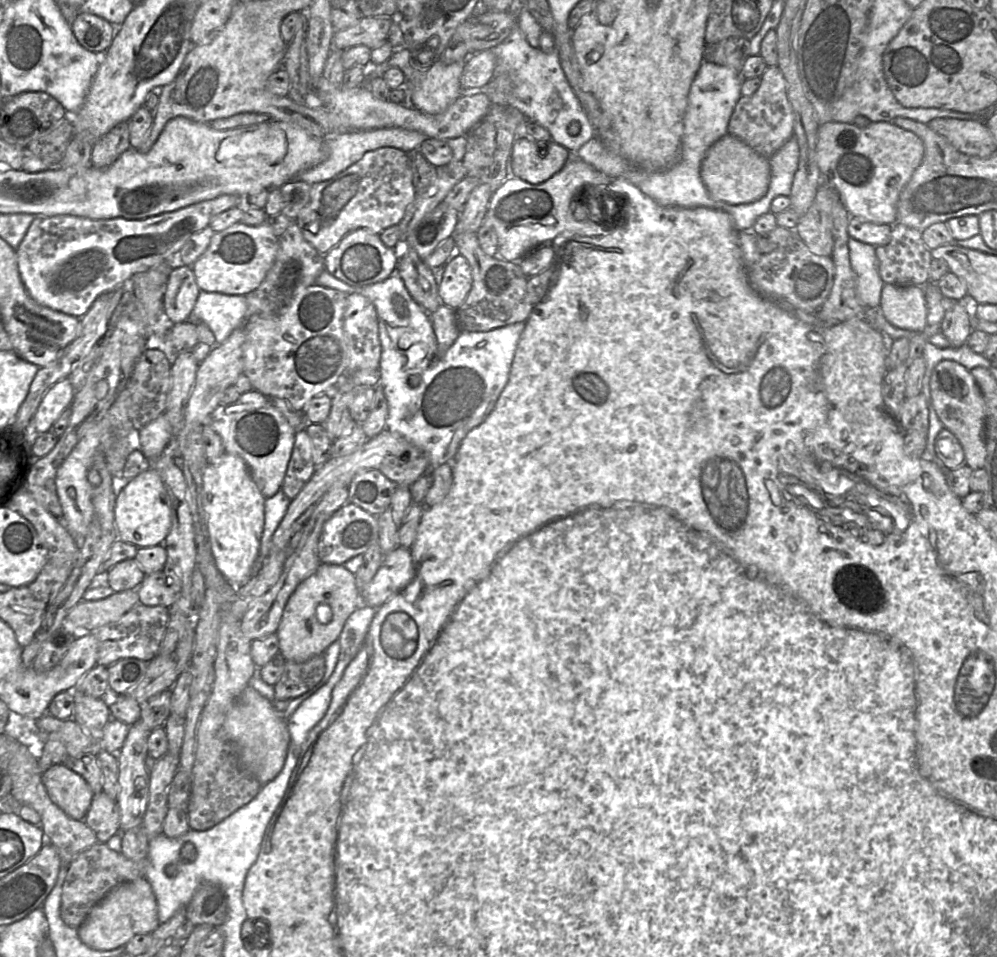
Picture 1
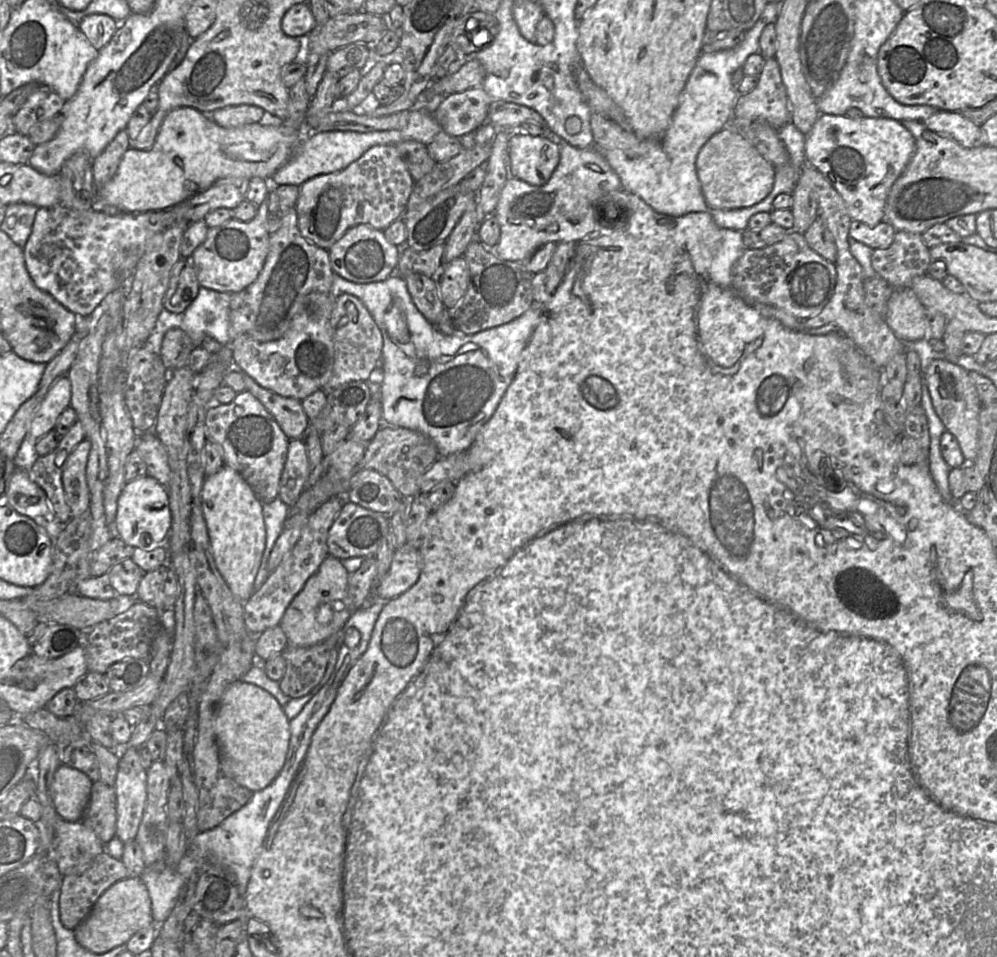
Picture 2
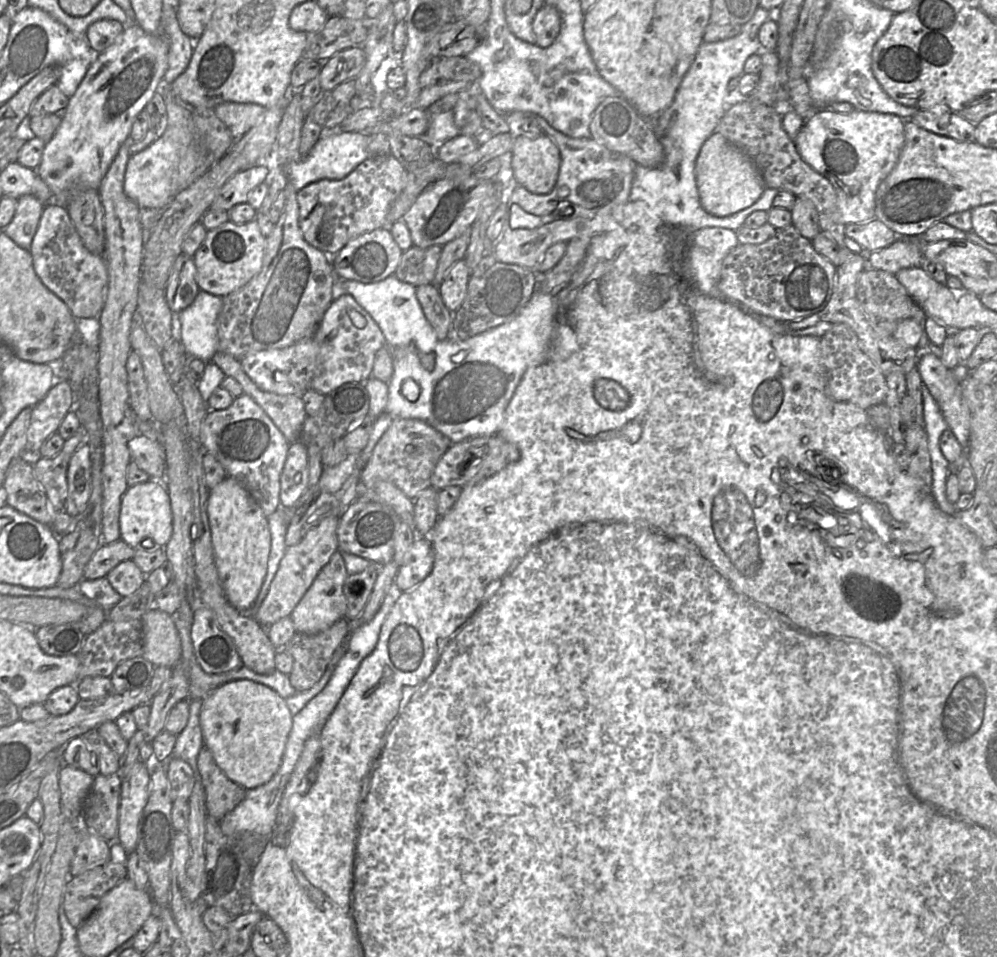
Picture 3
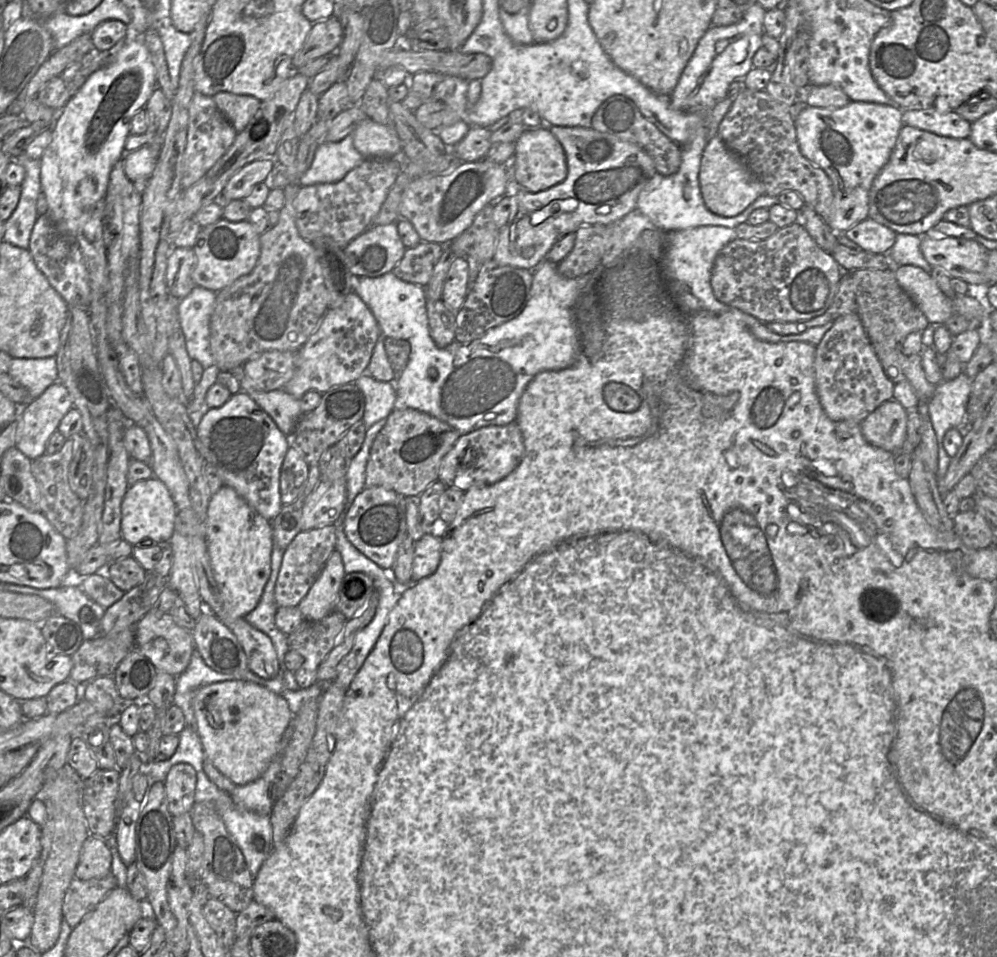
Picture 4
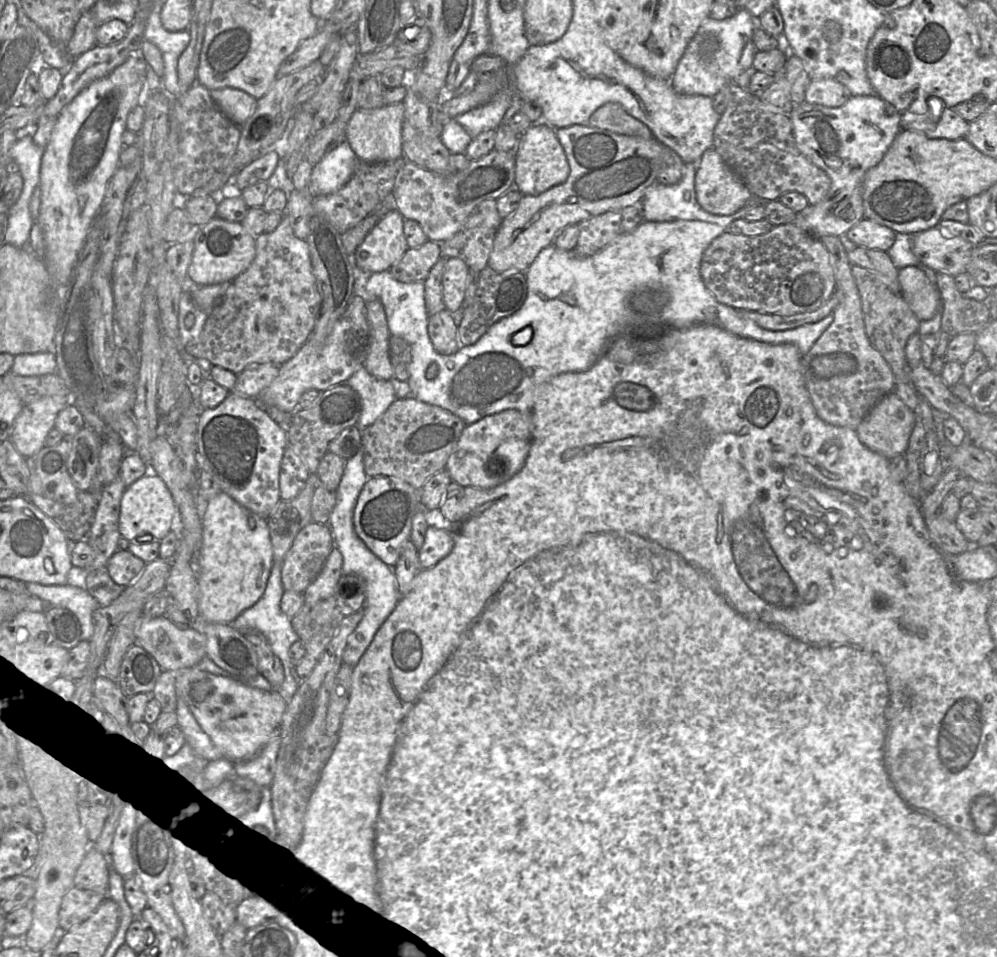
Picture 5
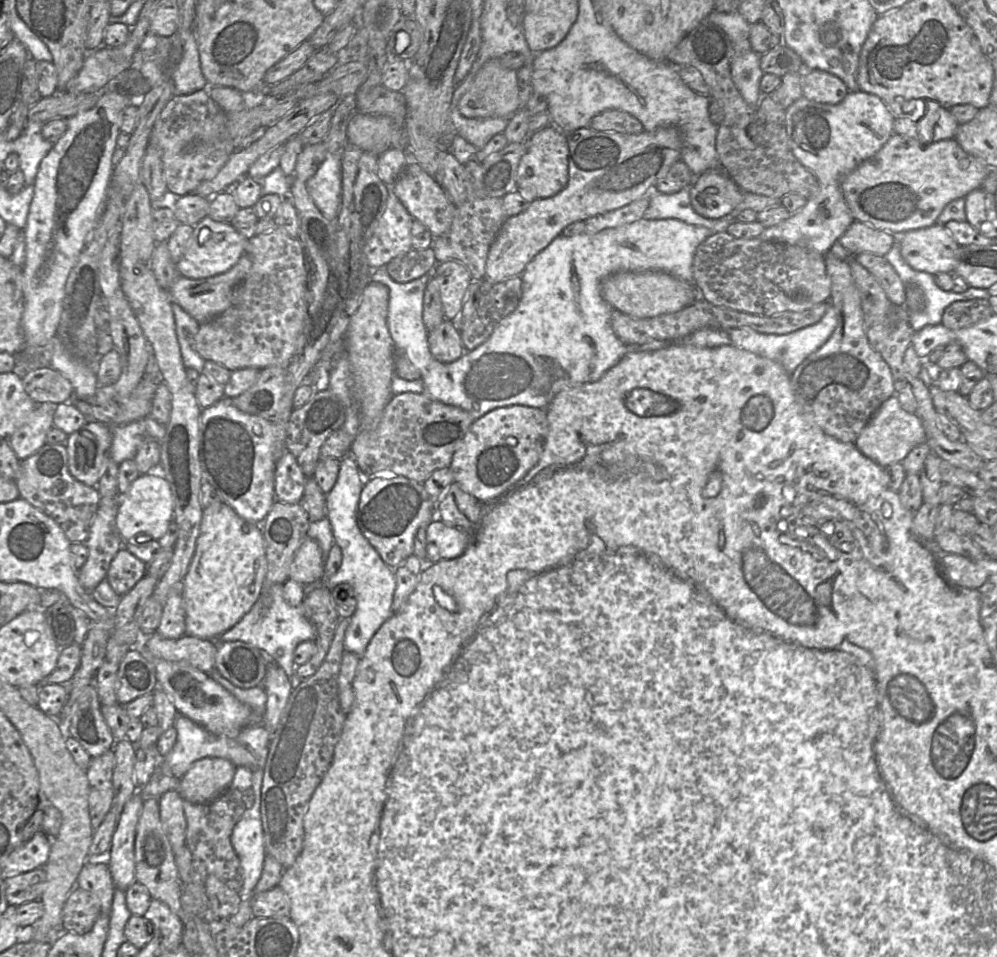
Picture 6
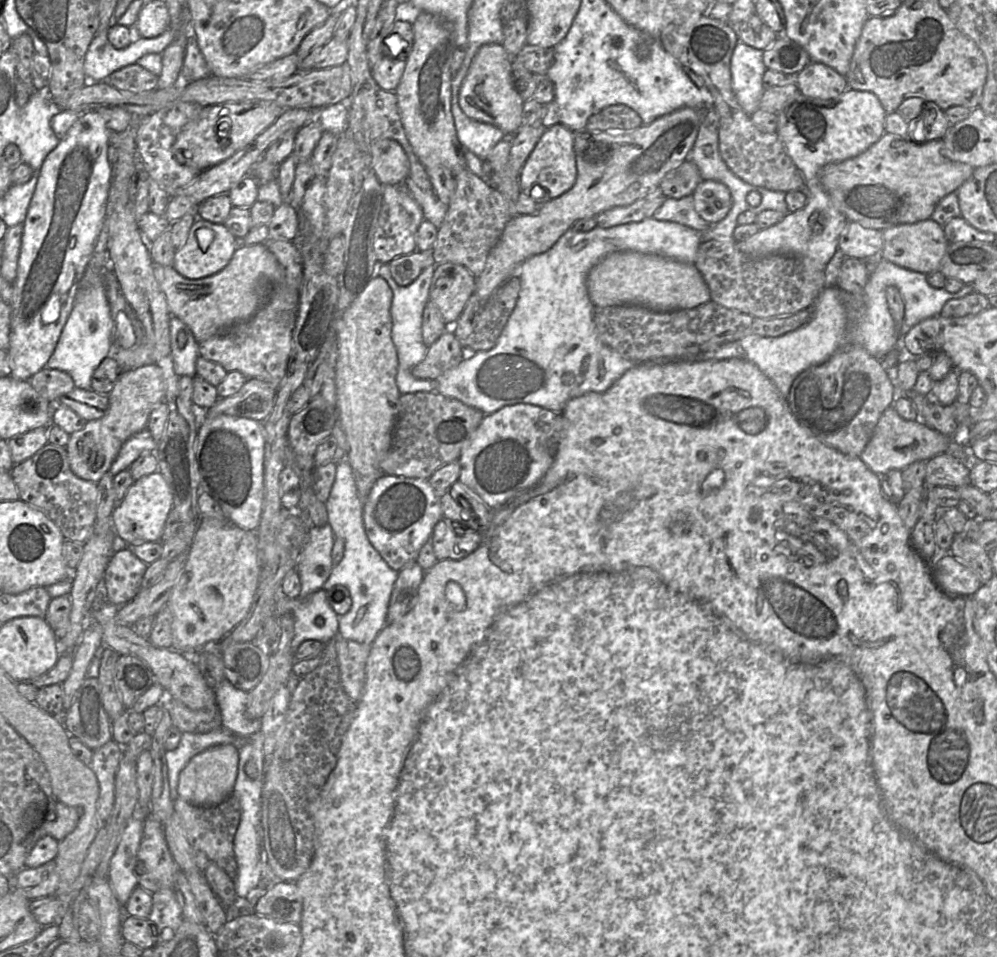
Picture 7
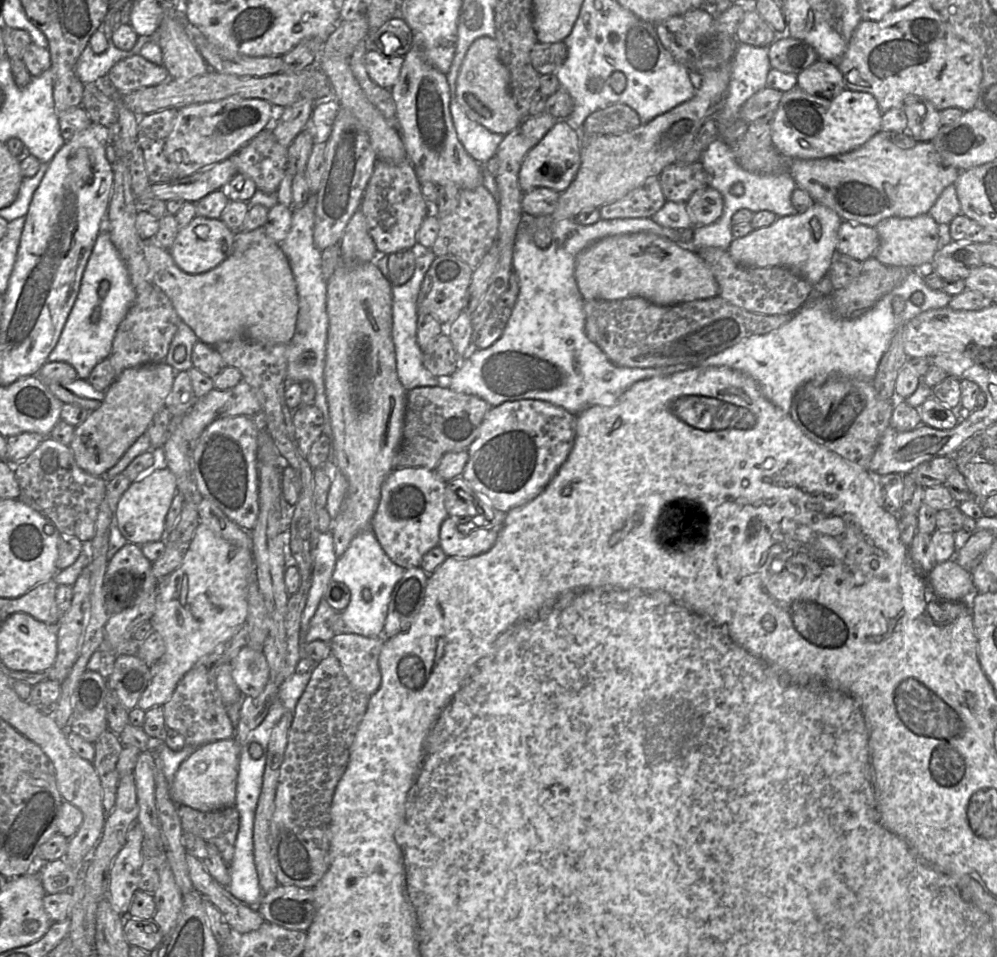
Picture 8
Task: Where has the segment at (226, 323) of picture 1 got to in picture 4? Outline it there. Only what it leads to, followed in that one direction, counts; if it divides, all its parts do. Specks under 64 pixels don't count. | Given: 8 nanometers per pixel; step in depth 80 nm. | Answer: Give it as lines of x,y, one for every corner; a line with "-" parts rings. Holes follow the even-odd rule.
194,287
178,304
180,327
187,353
204,369
216,365
210,349
210,320
216,305
213,291

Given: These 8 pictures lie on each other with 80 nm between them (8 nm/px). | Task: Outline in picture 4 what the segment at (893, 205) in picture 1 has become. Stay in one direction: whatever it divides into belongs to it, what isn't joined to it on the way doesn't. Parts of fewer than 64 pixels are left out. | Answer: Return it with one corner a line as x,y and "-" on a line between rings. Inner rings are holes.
850,101
841,108
818,108
810,105
794,120
801,153
829,176
833,184
834,200
828,226
836,233
848,229
869,217
869,194
873,181
888,163
904,126
903,110
896,105

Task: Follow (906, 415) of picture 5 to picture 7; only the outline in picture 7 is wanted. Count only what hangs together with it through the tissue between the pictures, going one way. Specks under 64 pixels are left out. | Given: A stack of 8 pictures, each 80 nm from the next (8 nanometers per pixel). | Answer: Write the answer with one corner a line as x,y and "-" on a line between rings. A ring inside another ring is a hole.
891,405
881,415
860,458
871,471
878,475
892,469
902,471
916,461
927,461
936,455
946,452
951,439
962,439
964,433
965,430
959,426
956,435
946,436
927,426
920,419
913,421
903,419

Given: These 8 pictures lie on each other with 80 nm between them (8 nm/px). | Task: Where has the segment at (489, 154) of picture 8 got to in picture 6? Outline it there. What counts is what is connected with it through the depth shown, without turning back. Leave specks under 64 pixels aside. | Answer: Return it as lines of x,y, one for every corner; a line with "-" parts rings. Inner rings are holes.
452,99
449,110
455,134
463,137
478,150
482,149
494,135
504,132
509,119
503,117
467,118
459,112
458,102
459,99

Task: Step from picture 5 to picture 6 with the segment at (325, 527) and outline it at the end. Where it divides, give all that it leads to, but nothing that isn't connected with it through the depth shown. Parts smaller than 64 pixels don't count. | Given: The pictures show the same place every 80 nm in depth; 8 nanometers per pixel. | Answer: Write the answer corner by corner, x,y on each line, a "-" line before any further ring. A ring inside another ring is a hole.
306,537
291,564
289,578
305,586
321,580
325,560
316,540

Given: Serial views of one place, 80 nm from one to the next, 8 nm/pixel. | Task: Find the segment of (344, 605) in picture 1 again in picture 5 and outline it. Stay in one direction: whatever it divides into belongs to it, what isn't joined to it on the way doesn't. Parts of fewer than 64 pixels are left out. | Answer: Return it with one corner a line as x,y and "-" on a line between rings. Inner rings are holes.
334,546
322,570
303,593
304,603
315,603
334,596
336,586
342,576
342,565
343,556

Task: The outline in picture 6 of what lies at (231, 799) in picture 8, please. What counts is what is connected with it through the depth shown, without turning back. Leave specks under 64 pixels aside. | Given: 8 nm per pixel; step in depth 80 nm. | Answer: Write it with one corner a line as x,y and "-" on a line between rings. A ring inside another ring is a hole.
202,758
182,776
179,792
186,801
209,803
230,787
235,770
235,765
227,759

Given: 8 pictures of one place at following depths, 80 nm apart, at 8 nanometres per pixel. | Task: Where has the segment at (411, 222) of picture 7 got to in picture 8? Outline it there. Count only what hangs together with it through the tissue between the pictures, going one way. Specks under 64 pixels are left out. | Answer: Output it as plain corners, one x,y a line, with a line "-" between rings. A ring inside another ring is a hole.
377,161
360,204
366,217
369,234
377,252
391,255
411,250
417,244
417,232
432,207
421,192
421,184
410,161
398,165

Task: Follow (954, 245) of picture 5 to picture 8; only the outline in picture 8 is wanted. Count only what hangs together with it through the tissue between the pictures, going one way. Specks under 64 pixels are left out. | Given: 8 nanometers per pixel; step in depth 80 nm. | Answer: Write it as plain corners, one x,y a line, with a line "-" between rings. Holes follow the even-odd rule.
930,214
912,218
885,218
875,228
880,238
880,246
874,257
885,265
906,266
920,270
923,274
923,271
931,266
936,252
940,249
940,225

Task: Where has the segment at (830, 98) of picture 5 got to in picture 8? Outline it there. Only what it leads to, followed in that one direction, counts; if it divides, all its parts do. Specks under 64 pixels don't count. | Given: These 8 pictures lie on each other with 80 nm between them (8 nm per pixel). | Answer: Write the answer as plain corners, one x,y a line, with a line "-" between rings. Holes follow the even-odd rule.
818,59
815,63
797,75
796,87
808,94
821,97
824,91
831,91
835,96
846,86
837,63

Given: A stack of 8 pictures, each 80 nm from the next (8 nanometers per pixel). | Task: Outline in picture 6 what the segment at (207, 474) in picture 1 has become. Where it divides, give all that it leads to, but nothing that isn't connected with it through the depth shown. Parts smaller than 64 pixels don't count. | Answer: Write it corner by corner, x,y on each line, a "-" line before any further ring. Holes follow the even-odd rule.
221,501
204,508
195,553
182,580
185,634
215,640
232,628
262,594
267,569
261,525
246,521

